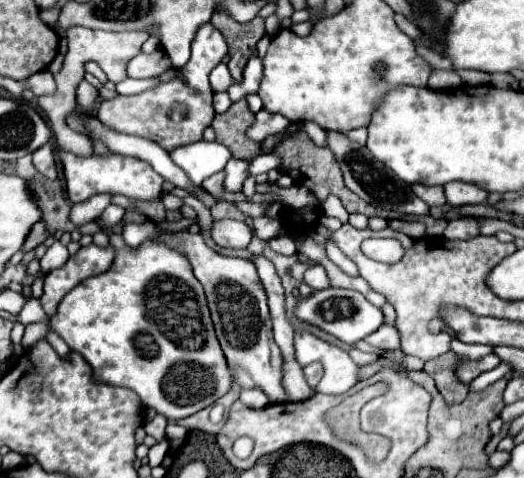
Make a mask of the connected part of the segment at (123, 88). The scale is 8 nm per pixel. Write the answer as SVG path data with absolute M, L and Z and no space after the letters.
M127 77L123 81L116 84L116 91L120 95L129 96L153 88L157 86L159 83L160 81L157 78L132 79Z

